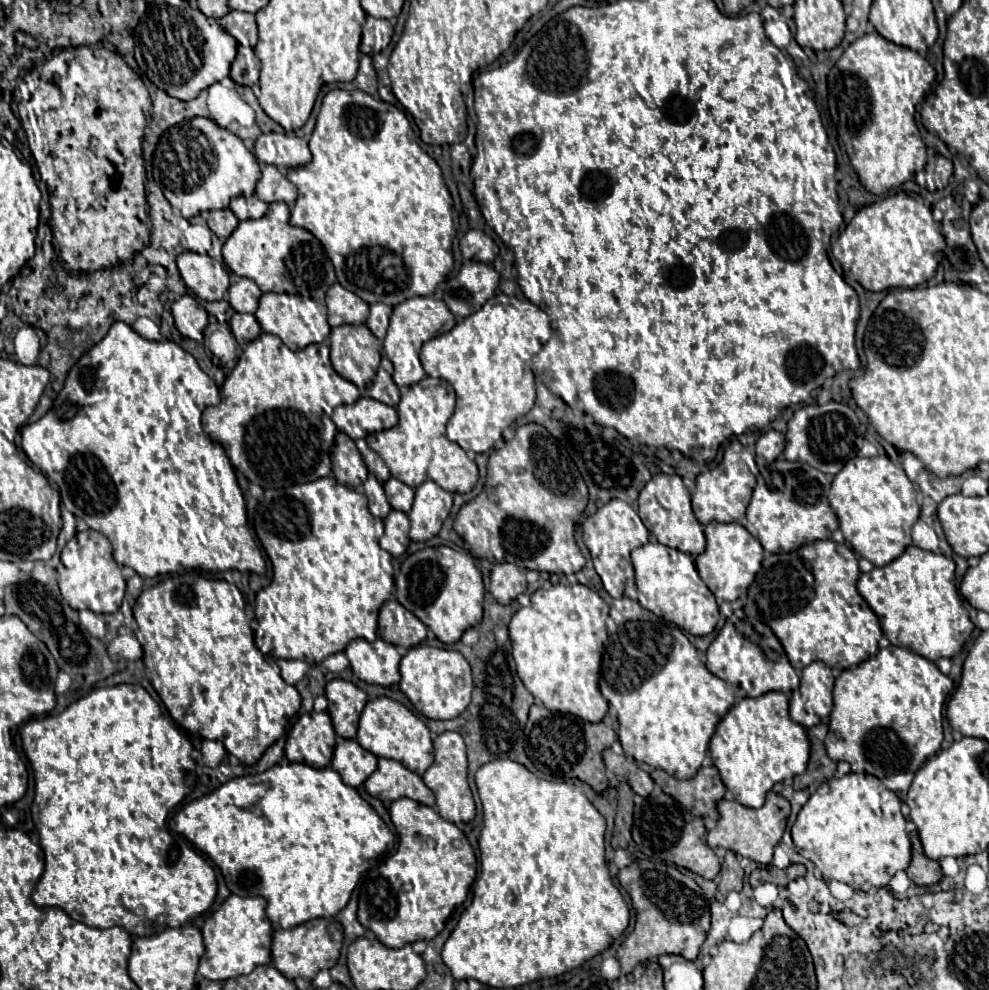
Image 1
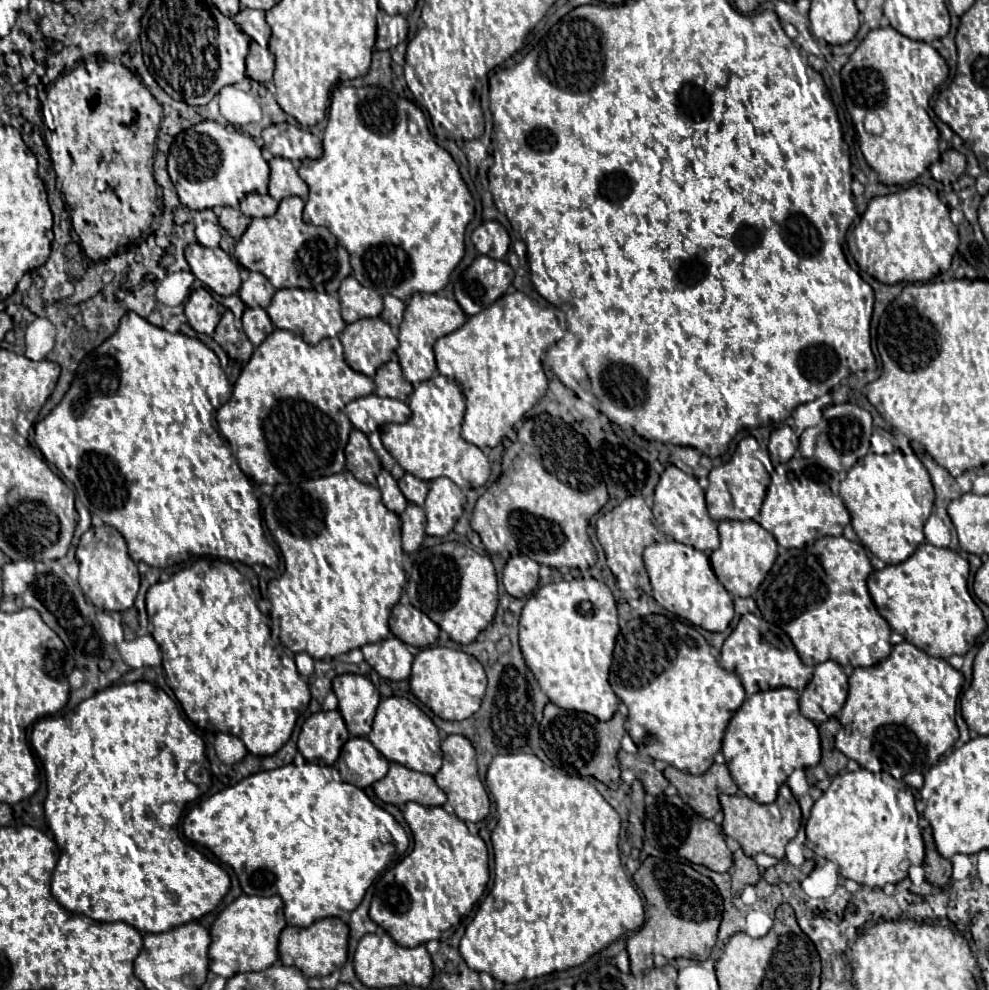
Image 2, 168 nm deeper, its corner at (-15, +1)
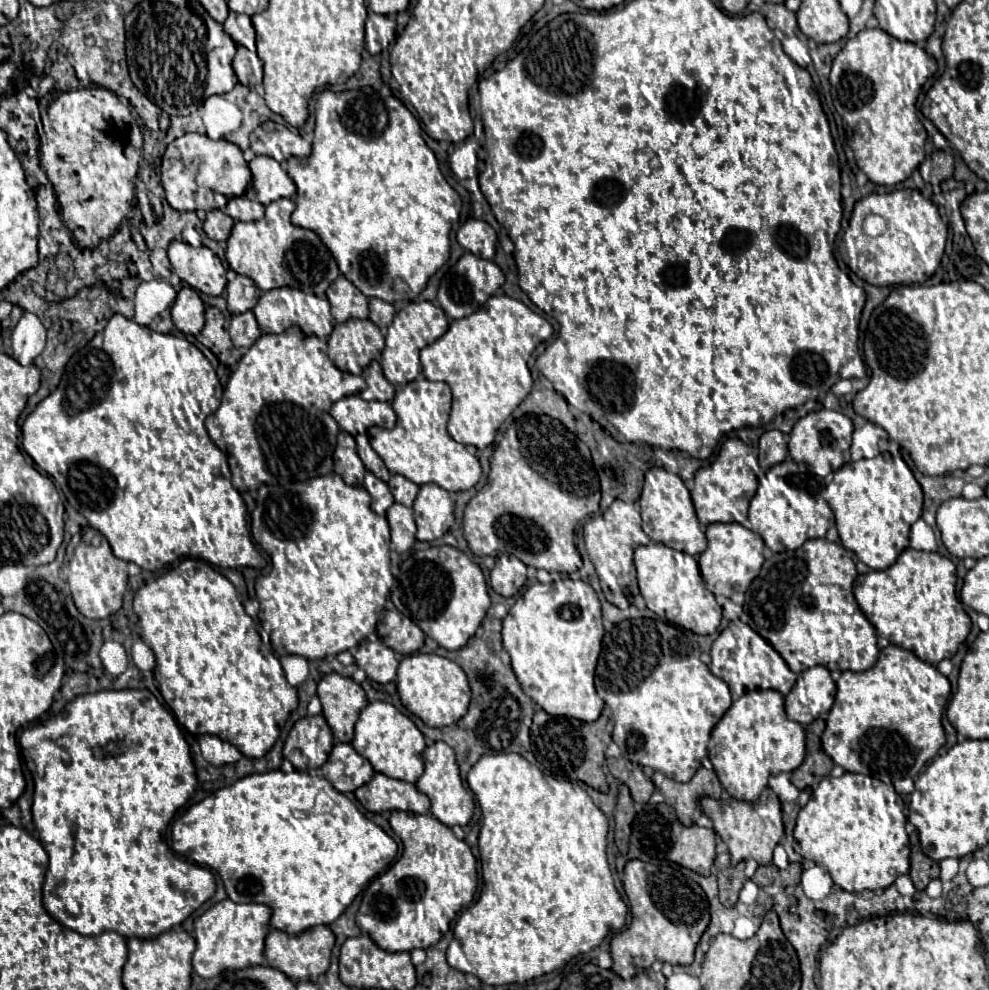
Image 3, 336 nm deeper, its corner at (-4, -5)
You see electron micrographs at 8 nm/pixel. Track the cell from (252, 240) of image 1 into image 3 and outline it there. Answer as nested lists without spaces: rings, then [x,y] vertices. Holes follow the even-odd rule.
[[[278,199],[266,207],[266,215],[262,219],[252,223],[234,223],[226,241],[226,261],[236,273],[250,277],[260,291],[300,287],[304,293],[326,297],[326,289],[340,275],[340,269],[328,247],[314,231],[290,223],[294,207],[292,199]]]

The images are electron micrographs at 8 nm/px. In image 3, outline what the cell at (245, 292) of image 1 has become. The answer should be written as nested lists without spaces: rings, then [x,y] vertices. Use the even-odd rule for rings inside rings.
[[[236,275],[236,279],[228,281],[226,285],[226,301],[228,301],[228,311],[230,313],[244,313],[250,311],[258,299],[260,299],[260,289],[254,285],[252,279],[244,275]]]

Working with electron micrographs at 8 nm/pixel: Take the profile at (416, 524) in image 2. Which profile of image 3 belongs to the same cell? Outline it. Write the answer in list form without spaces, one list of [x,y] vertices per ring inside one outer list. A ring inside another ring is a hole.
[[[394,503],[386,511],[386,519],[388,519],[390,531],[392,531],[392,551],[406,553],[414,545],[414,541],[416,541],[414,511],[410,507]]]

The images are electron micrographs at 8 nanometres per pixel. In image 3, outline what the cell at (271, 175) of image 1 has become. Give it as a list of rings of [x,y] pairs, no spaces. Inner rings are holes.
[[[258,155],[248,163],[248,167],[252,173],[250,191],[258,203],[268,205],[276,199],[282,197],[292,199],[296,195],[294,181],[288,177],[288,173],[282,169],[282,165],[276,159]]]

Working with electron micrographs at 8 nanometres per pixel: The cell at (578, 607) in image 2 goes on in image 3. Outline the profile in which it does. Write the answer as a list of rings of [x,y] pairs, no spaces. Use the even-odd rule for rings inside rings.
[[[584,581],[534,583],[504,617],[502,641],[522,691],[546,713],[596,721],[604,701],[594,689],[594,669],[602,649],[602,613],[596,591]]]

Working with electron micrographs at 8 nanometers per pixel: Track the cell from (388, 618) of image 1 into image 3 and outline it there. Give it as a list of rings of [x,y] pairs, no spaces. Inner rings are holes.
[[[396,609],[382,613],[376,633],[386,647],[400,655],[412,655],[424,645],[424,633],[420,627]]]

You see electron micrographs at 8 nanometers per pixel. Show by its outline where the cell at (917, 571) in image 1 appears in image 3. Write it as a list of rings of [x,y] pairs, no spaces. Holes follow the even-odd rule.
[[[904,549],[888,569],[858,575],[854,597],[878,635],[932,665],[950,659],[970,633],[972,621],[956,597],[956,567],[940,553]]]

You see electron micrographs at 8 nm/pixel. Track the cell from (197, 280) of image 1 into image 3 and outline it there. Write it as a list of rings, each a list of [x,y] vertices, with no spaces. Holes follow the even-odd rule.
[[[172,241],[168,247],[168,259],[172,271],[192,289],[206,295],[222,295],[226,287],[226,271],[208,247],[192,247],[182,241]]]

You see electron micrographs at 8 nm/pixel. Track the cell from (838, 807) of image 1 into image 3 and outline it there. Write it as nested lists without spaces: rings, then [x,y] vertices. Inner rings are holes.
[[[858,773],[824,777],[806,807],[798,813],[793,832],[794,850],[824,867],[844,891],[876,891],[890,887],[898,875],[908,873],[910,841],[906,824],[902,797],[892,784]]]

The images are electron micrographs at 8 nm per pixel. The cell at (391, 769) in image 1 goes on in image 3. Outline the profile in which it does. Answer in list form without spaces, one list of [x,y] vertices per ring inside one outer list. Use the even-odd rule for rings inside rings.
[[[376,773],[366,785],[358,787],[354,793],[360,805],[372,813],[398,809],[424,815],[430,811],[430,799],[420,793],[416,785],[386,777],[382,773]]]

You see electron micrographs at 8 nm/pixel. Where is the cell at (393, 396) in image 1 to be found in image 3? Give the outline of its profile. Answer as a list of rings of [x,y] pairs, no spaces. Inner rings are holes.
[[[372,361],[368,367],[364,367],[362,377],[366,379],[366,388],[361,392],[361,397],[366,401],[386,401],[390,403],[396,395],[396,389],[382,373],[382,367],[378,361]]]

